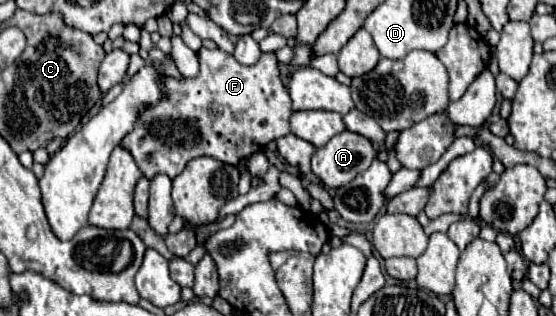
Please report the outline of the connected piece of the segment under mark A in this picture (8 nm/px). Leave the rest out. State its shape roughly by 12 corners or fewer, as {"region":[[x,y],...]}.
{"region":[[345,130],[313,154],[313,174],[335,190],[367,170],[375,154]]}

